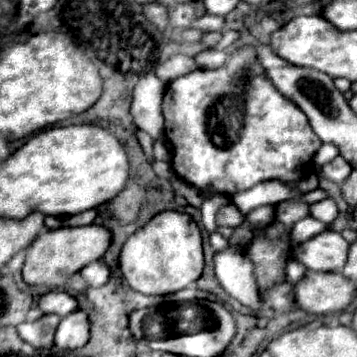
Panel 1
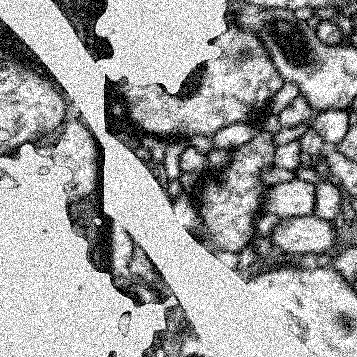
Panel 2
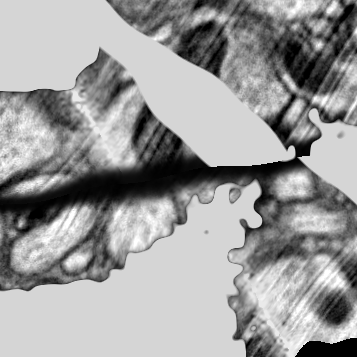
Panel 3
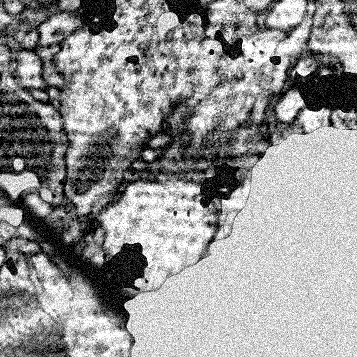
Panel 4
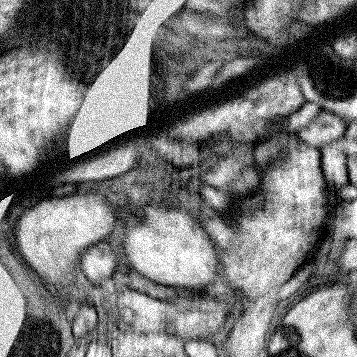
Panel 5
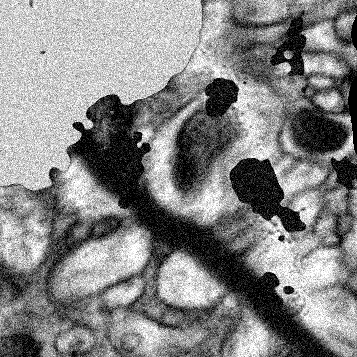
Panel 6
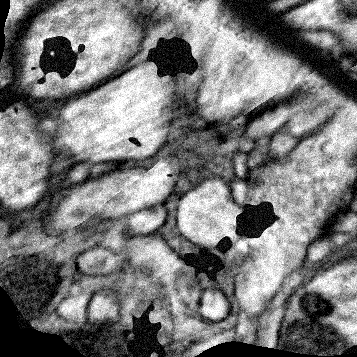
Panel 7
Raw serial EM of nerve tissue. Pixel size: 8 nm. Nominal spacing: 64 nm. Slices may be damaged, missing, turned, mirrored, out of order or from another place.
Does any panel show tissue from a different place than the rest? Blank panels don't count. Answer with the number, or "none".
4

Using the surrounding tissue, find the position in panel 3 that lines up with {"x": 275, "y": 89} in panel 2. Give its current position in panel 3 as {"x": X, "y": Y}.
{"x": 287, "y": 105}

